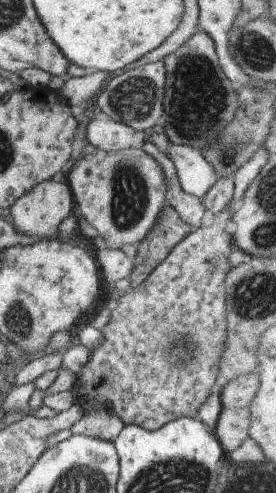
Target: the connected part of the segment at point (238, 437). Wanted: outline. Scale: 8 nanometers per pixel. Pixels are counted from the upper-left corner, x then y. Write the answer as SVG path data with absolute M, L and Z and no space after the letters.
M248 407L237 410L221 410L212 429L225 457L237 449L248 437Z

